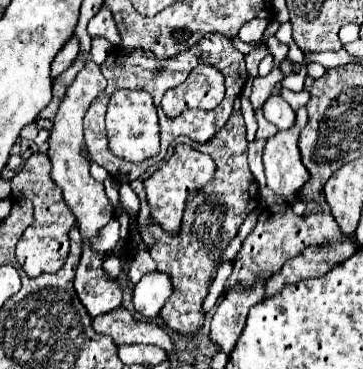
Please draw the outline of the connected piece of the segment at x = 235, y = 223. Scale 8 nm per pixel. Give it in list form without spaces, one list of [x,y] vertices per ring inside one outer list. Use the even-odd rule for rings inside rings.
[[[233,113],[225,123],[225,127],[217,131],[217,137],[213,137],[213,141],[207,143],[195,143],[187,136],[179,136],[169,147],[170,156],[173,149],[181,143],[189,143],[195,149],[209,153],[217,163],[217,171],[213,181],[209,181],[195,197],[187,201],[187,209],[179,233],[175,235],[166,233],[158,224],[148,226],[151,217],[149,217],[149,205],[145,199],[143,183],[154,172],[154,167],[150,167],[144,175],[130,185],[141,199],[141,211],[138,213],[141,239],[148,246],[153,261],[157,263],[157,269],[173,277],[173,295],[165,303],[159,315],[173,331],[183,335],[197,335],[203,329],[203,321],[205,321],[203,301],[211,287],[211,275],[219,269],[223,253],[231,243],[231,239],[237,235],[245,217],[257,207],[259,187],[247,165],[247,139],[245,139],[243,115]]]

